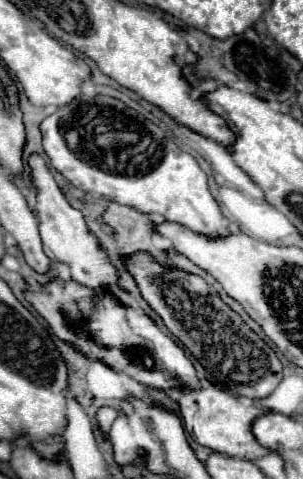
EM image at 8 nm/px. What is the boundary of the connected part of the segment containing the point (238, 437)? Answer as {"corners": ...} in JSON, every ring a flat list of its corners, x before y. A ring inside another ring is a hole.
{"corners":[[211,382,211,386,203,386,201,390,181,385,178,403,180,405,180,414,184,418,185,431,195,438,201,446,211,448,213,452,221,452,233,458,245,458,245,460,255,460,261,456,271,454,273,450,261,446,257,438,253,436,253,422,265,414,265,410,257,406,249,405,243,402,243,397,233,394,225,388],[195,420,195,426,194,426]]}

